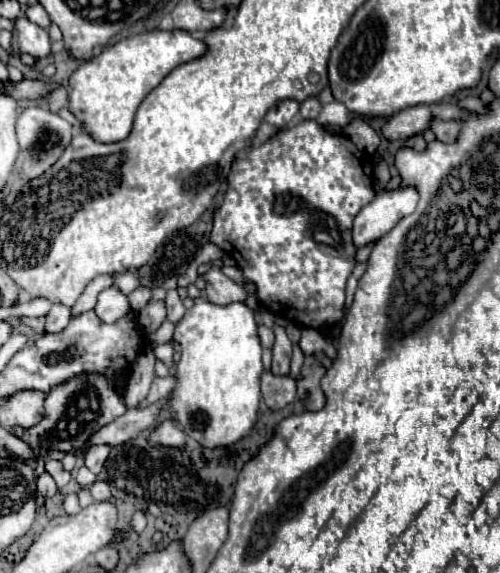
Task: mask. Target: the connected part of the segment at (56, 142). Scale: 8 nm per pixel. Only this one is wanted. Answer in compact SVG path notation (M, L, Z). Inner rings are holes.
M26 107L18 117L16 131L18 131L18 141L20 141L18 165L22 167L26 179L40 177L46 169L50 169L72 139L72 125L64 121L60 115L54 115L40 107Z

